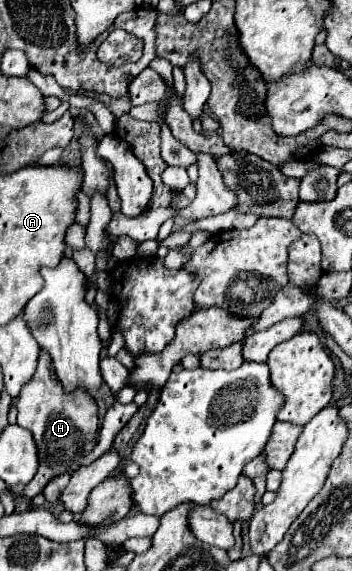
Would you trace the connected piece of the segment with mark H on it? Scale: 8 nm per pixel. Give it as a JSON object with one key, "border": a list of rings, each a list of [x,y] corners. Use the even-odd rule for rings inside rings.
{"border":[[[42,351],[40,361],[34,373],[34,379],[22,387],[18,397],[18,425],[32,431],[36,447],[38,447],[38,471],[34,479],[24,487],[24,495],[32,499],[42,493],[48,481],[60,477],[64,473],[72,473],[80,467],[82,459],[94,449],[96,433],[98,433],[98,407],[90,395],[66,395],[62,385],[58,385],[56,375],[52,371],[50,357]]]}

